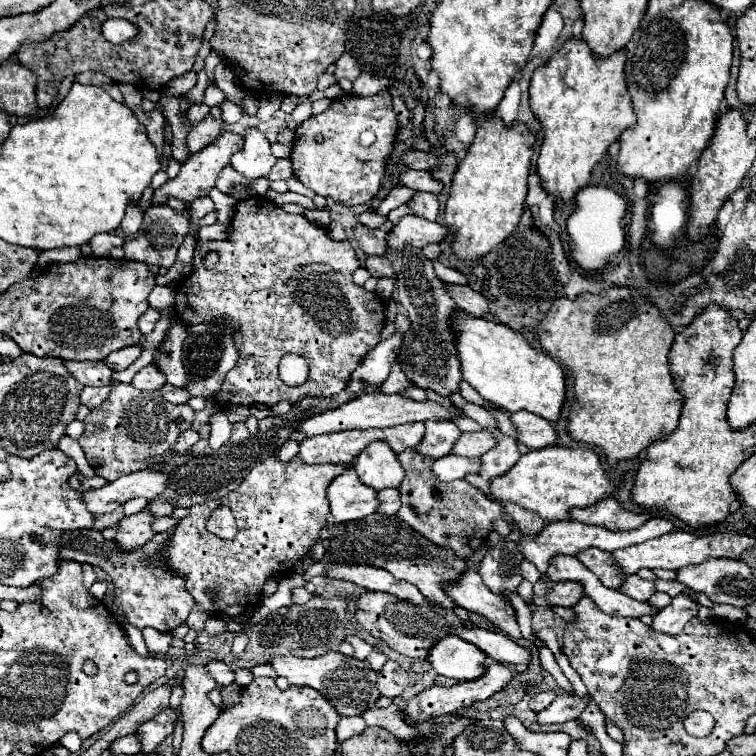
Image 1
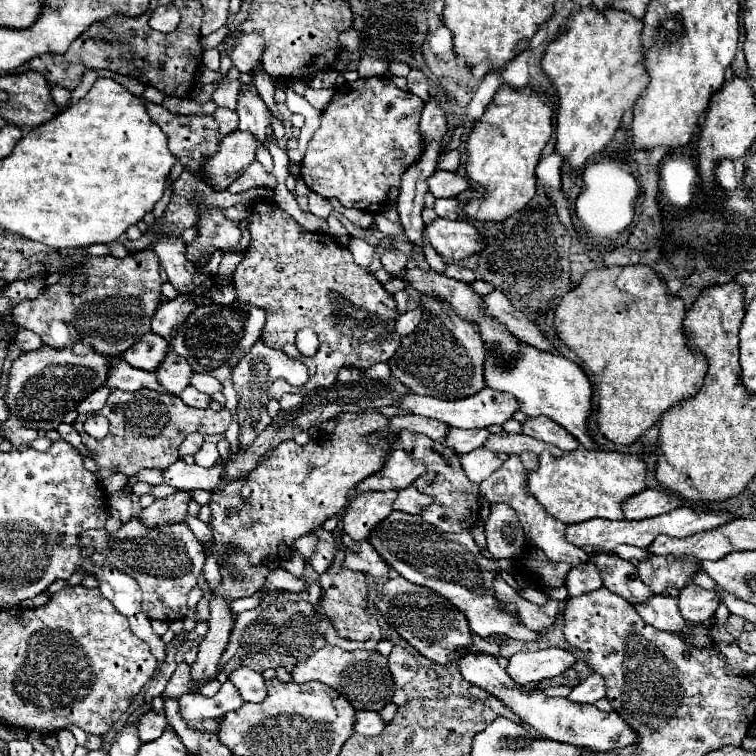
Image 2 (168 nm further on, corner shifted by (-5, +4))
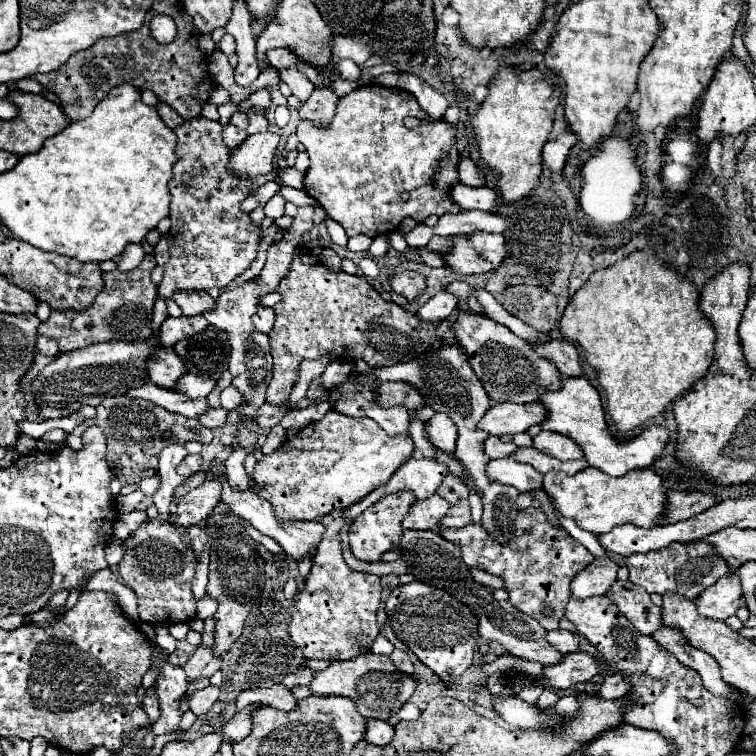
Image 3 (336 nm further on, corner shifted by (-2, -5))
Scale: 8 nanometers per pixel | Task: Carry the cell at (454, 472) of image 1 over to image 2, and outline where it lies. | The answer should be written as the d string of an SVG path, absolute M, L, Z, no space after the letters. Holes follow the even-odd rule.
M477 448L469 454L461 454L459 458L461 458L461 466L463 466L467 478L479 484L479 482L487 480L505 462L507 454L495 454L487 448Z

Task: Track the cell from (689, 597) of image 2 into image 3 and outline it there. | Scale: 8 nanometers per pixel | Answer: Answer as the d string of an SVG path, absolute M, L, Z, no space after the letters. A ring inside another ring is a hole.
M728 573L710 585L698 599L694 599L694 603L698 605L698 613L702 617L726 621L742 607L740 579L734 573Z

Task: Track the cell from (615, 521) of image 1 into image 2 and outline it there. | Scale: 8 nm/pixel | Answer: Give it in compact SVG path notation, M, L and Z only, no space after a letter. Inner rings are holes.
M641 490L639 494L629 496L621 510L627 520L645 520L645 518L655 518L659 514L671 512L679 508L681 502L675 494L663 492L663 490Z

